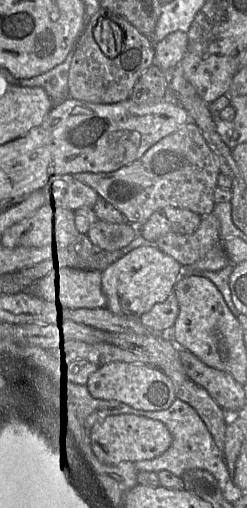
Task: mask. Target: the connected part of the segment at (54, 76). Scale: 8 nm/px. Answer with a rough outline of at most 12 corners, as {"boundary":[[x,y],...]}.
{"boundary":[[66,59],[38,76],[17,79],[24,87],[41,87],[53,103],[69,98],[68,72]]}

